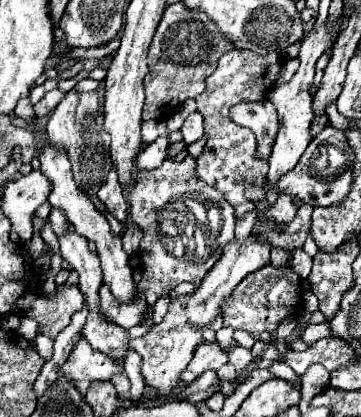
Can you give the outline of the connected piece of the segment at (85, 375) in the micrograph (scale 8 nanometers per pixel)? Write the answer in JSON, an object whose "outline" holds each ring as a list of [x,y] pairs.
{"outline":[[[79,339],[71,349],[67,361],[61,365],[59,375],[69,379],[69,383],[73,383],[85,397],[93,381],[109,381],[111,375],[121,373],[121,369],[123,367],[117,361],[105,357],[101,351],[93,351],[85,339]]]}

